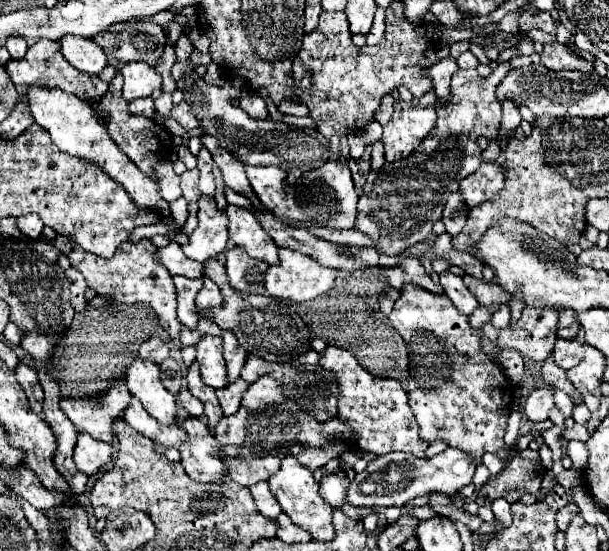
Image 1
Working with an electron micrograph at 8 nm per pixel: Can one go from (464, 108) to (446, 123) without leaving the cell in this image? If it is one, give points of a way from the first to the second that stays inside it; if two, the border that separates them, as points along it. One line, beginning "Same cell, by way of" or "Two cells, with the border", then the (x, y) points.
Same cell, by way of (456, 118)

